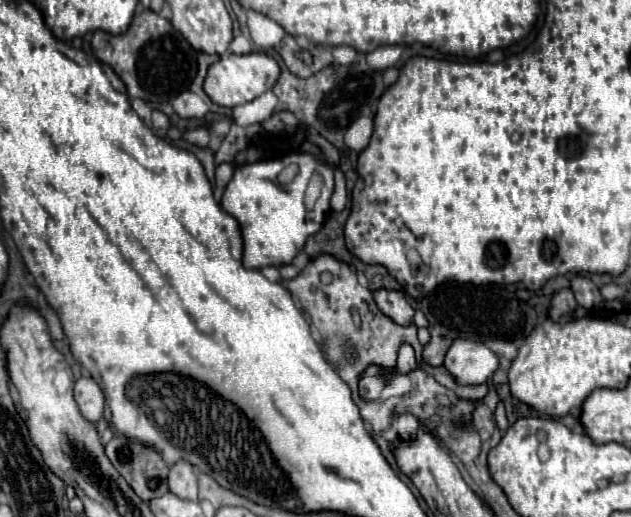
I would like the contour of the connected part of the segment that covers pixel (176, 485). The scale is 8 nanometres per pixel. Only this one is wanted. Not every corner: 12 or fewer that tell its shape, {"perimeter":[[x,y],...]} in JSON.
{"perimeter":[[189,462],[169,470],[169,490],[197,500],[197,474]]}

